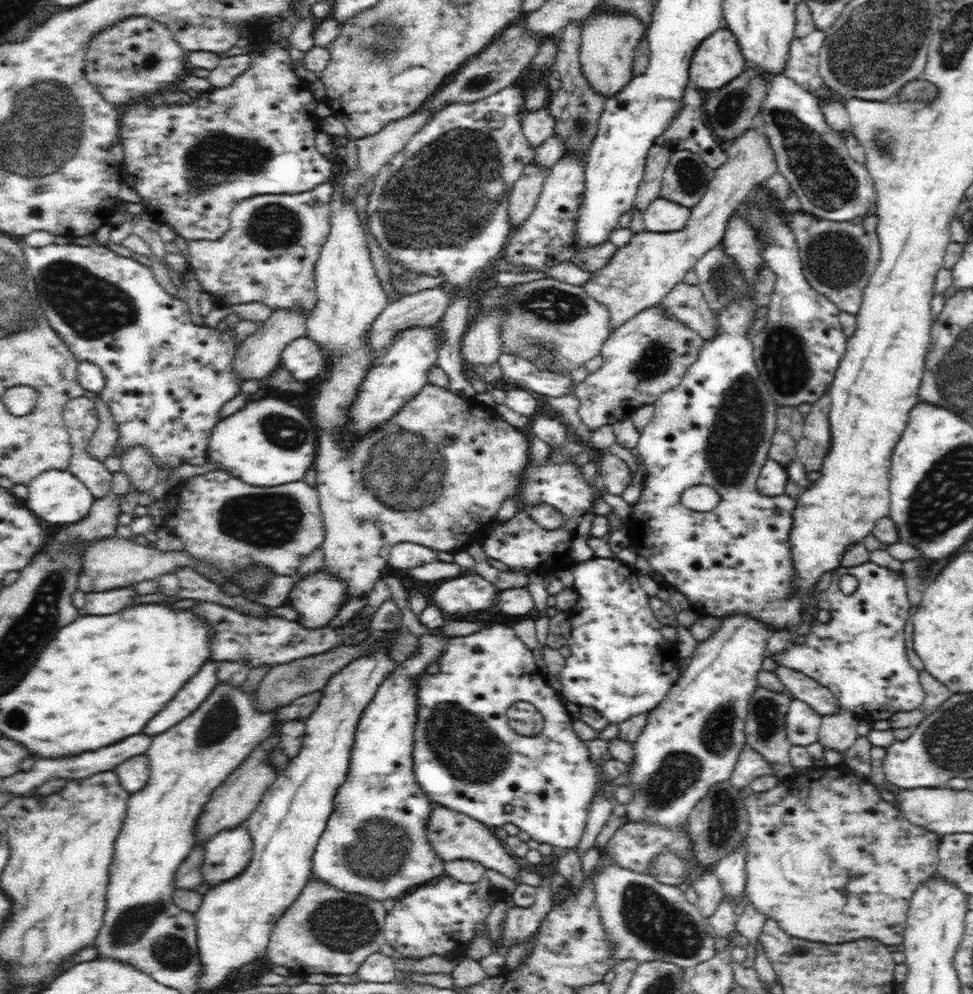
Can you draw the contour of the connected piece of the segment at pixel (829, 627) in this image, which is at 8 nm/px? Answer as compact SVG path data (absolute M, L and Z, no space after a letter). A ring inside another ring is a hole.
M874 562L853 567L841 566L829 574L816 596L816 602L819 609L830 612L830 619L825 623L812 621L810 632L804 635L802 642L790 643L780 654L773 656L777 665L813 678L832 692L842 708L854 713L862 721L889 720L896 712L910 712L924 703L925 693L920 685L919 672L910 665L906 655L904 624L910 618L911 603L902 573L892 572ZM844 574L851 574L858 580L858 587L852 594L844 594L838 585Z

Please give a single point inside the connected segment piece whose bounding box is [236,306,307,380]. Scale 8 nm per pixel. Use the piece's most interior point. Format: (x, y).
(260, 353)

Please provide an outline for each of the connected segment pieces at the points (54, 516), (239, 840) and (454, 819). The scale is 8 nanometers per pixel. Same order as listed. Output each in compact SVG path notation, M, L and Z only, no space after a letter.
M47 470L34 477L34 480L27 484L28 498L24 504L31 510L47 527L53 525L68 525L84 518L89 513L96 498L92 492L76 478L71 471Z
M244 825L224 830L204 844L204 862L201 872L210 889L224 881L240 876L253 855L253 842Z
M436 803L432 804L432 812L430 812L428 820L428 843L432 845L432 849L436 851L436 855L444 861L444 864L455 860L473 860L483 864L487 869L498 870L500 874L504 874L510 880L519 883L518 878L520 878L523 861L508 854L506 847L495 836L491 828L468 815L457 813Z

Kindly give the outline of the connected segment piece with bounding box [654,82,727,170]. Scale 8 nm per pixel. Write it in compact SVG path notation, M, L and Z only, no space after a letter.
M693 83L685 87L684 94L681 95L680 111L677 112L676 118L669 123L668 128L654 138L654 144L664 146L670 152L690 151L702 157L702 160L714 170L720 168L727 161L727 154L724 154L722 146L718 146L718 140L714 138L714 131L704 124L705 102L702 98L702 92L692 88Z

